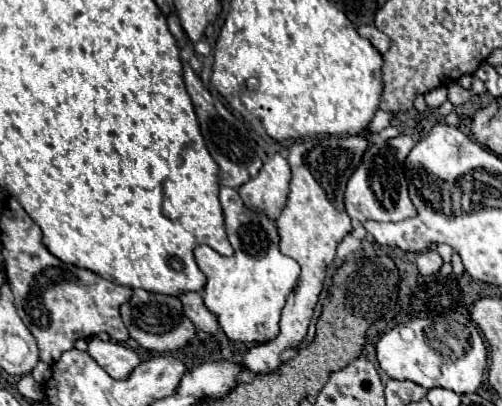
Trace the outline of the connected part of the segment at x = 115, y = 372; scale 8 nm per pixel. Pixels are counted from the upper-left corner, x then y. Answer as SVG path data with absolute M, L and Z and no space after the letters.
M97 338L89 340L89 356L115 380L125 380L133 368L141 362L139 356L119 342L101 342Z

